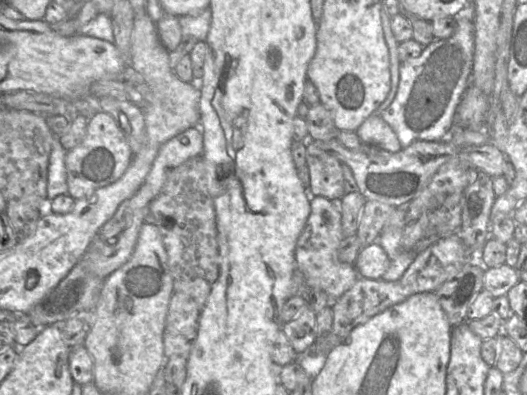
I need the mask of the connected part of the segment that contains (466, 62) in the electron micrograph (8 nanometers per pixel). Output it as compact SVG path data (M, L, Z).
M454 17L456 29L446 39L434 39L421 54L401 64L399 84L390 105L380 114L392 128L402 148L414 141L441 141L447 139L454 115L469 82L475 46L473 17Z

